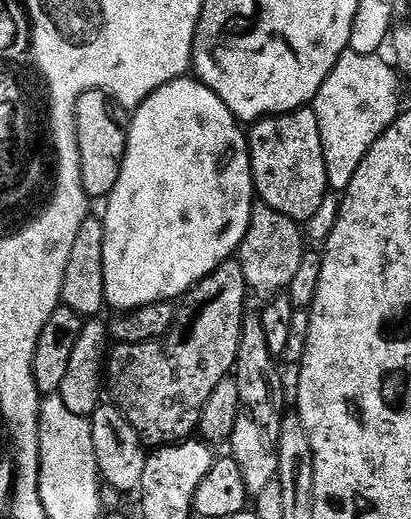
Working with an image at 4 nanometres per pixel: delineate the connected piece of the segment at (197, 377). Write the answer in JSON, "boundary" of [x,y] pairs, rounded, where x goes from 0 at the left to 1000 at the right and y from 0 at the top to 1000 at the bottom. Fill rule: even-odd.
{"boundary":[[[552,501],[450,568],[453,592],[445,588],[438,597],[440,624],[426,626],[401,651],[387,651],[382,659],[280,665],[268,709],[263,701],[263,751],[277,757],[275,773],[348,846],[394,852],[384,855],[433,855],[453,848],[470,829],[474,834],[484,827],[491,792],[521,761],[521,750],[547,728],[562,726],[577,701],[591,615],[603,605],[599,566],[603,553],[586,503]]]}

